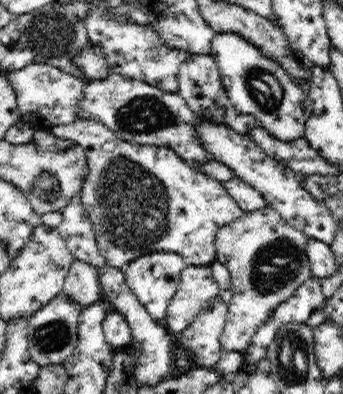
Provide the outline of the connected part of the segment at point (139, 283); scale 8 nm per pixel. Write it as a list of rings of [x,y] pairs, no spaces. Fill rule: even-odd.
[[[152,252],[152,254],[144,254],[134,258],[132,262],[124,264],[119,270],[124,274],[124,282],[128,285],[133,296],[135,296],[140,304],[150,313],[150,316],[161,322],[166,318],[166,310],[170,298],[176,294],[180,284],[180,272],[182,272],[188,264],[180,254],[174,252]]]

